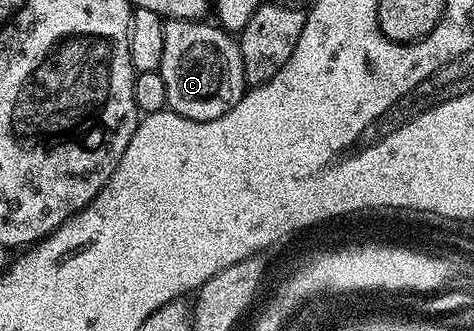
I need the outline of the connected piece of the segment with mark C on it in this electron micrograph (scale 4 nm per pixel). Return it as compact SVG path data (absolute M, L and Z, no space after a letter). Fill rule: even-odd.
M175 18L162 23L164 46L157 71L164 80L167 107L180 116L197 122L207 122L216 120L216 116L224 116L224 112L231 110L248 89L244 76L244 60L235 35L217 24L209 26L208 23L206 20L189 22Z

